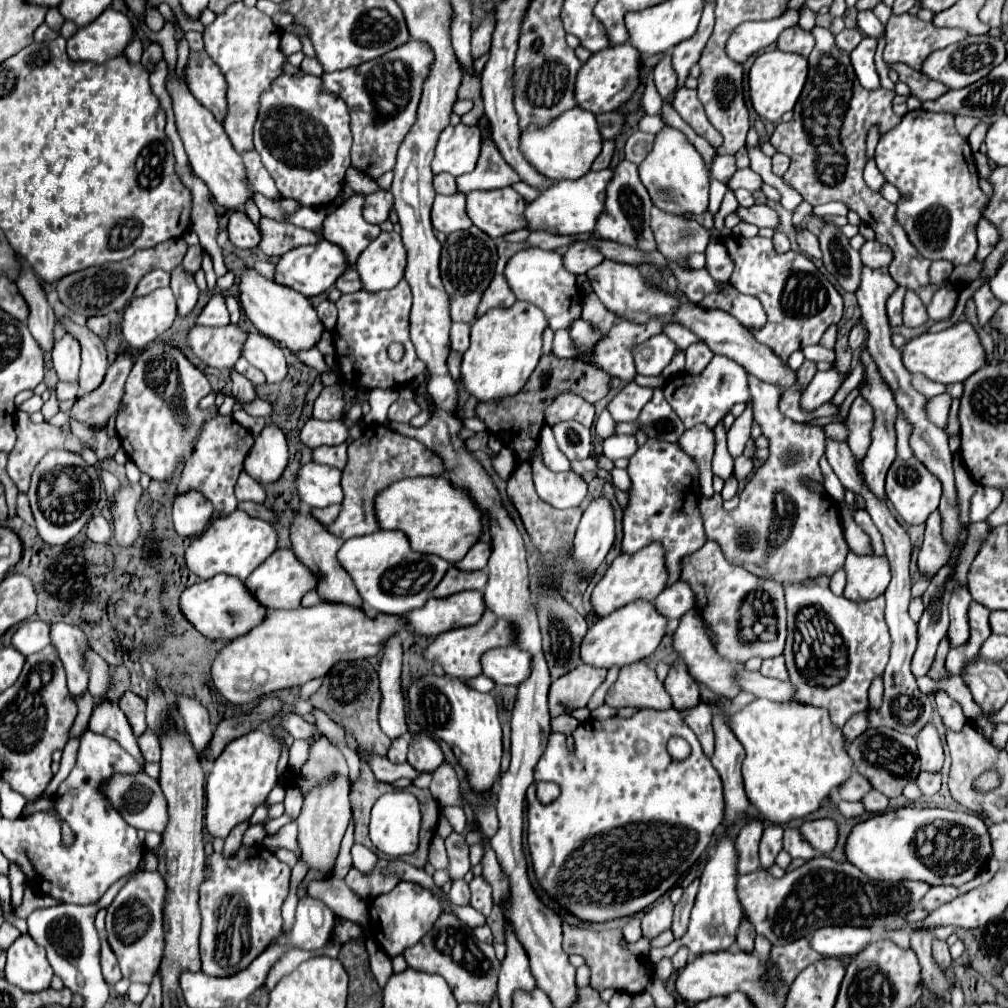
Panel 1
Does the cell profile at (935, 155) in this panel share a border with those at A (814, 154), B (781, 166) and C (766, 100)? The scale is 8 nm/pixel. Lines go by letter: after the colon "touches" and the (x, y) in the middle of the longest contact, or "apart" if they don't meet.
A: touches (908, 237)
B: apart
C: apart

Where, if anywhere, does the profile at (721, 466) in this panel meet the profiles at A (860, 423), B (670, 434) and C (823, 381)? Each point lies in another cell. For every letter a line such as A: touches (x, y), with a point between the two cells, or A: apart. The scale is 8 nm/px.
A: apart
B: apart
C: apart

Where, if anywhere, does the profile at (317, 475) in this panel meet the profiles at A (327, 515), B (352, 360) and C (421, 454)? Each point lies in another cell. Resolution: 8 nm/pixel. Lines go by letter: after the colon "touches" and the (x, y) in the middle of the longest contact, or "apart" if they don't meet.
A: touches (324, 507)
B: apart
C: touches (341, 488)

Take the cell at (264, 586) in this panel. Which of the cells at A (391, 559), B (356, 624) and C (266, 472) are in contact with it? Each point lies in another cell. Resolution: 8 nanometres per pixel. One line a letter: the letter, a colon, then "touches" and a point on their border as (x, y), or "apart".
A: apart
B: touches (284, 608)
C: apart

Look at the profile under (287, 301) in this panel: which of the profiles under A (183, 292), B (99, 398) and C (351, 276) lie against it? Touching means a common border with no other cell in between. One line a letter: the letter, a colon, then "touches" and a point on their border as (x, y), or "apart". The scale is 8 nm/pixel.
A: apart
B: apart
C: apart

